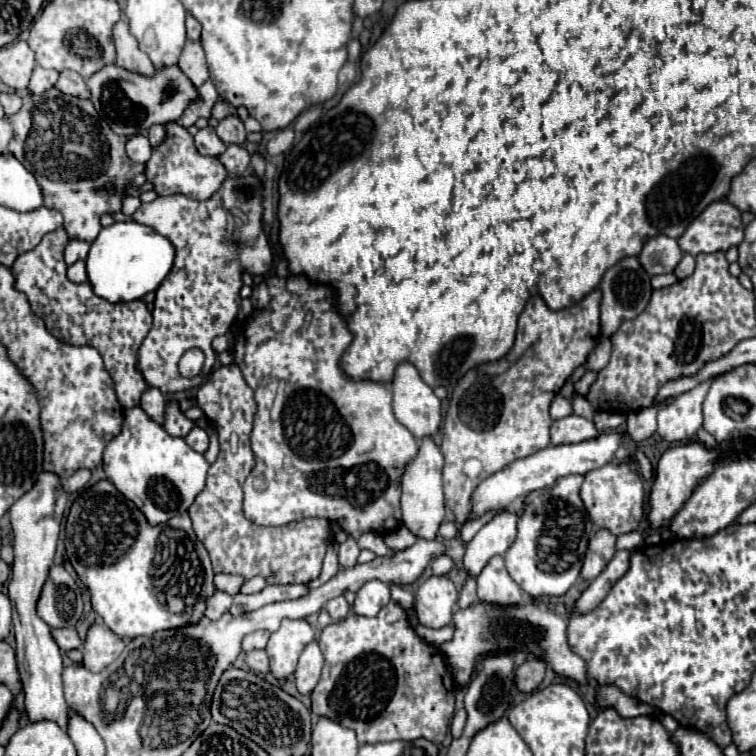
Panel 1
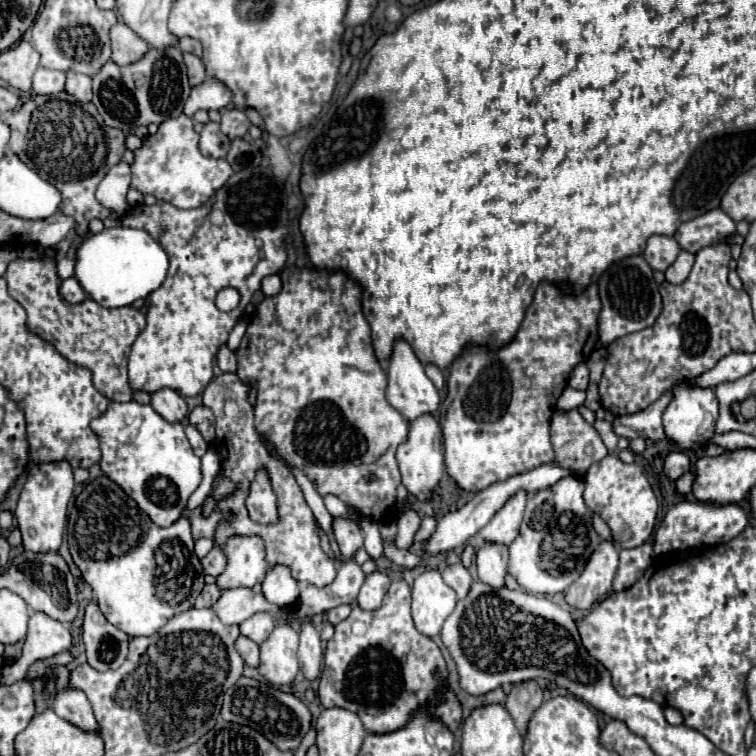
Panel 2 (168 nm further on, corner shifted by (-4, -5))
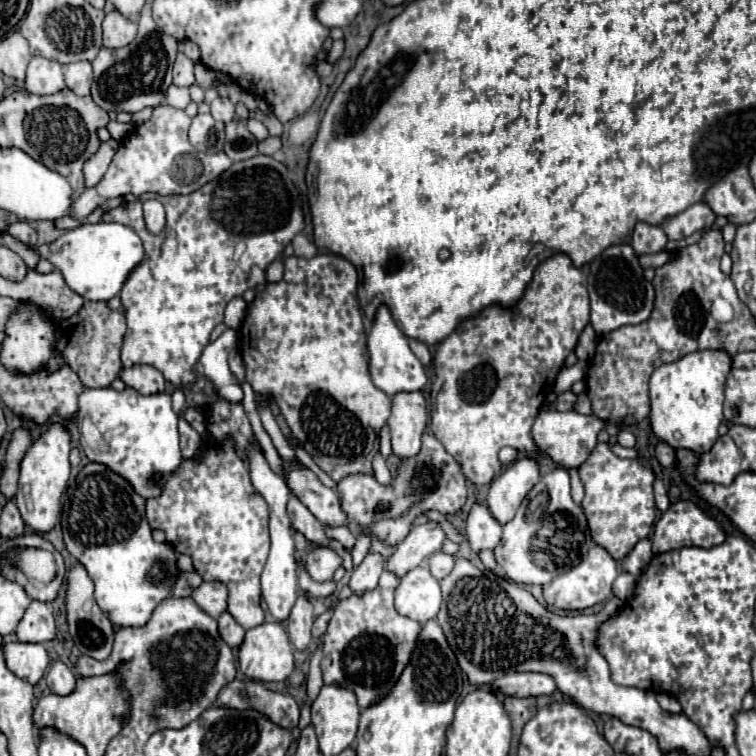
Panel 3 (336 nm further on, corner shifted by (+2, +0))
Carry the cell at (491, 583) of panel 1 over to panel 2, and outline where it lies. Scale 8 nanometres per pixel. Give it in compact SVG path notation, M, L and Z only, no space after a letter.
M483 542L483 546L479 546L475 554L479 580L493 588L505 586L507 558L509 558L509 548L505 544Z

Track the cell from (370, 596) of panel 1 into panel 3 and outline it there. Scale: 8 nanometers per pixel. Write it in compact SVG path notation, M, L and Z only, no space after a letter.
M369 553L365 557L365 561L357 569L353 569L353 573L351 573L351 581L349 581L351 591L355 595L363 595L367 591L373 591L379 583L379 575L385 567L383 563L385 563L385 559L381 555Z

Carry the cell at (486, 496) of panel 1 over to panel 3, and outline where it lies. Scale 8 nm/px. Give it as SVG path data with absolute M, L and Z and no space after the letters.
M427 521L419 527L413 527L409 535L397 545L395 553L389 557L387 567L397 577L403 577L407 571L421 565L429 555L441 551L445 541L447 535L443 531L443 525L437 521Z

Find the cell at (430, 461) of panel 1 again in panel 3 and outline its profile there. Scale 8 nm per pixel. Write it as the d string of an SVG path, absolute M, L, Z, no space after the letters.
M397 393L389 417L393 453L399 459L411 459L421 451L421 437L427 429L429 411L423 393Z

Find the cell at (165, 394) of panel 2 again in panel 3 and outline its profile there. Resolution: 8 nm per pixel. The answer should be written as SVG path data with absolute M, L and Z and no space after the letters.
M133 365L129 369L123 369L119 377L127 387L139 391L141 395L155 395L159 391L165 391L163 375L151 365Z

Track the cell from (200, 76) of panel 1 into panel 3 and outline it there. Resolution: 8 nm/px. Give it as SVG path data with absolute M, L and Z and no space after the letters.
M183 53L177 55L177 61L175 61L175 67L173 67L173 83L177 87L189 87L195 83L195 75L193 75L193 67L195 63L185 57Z

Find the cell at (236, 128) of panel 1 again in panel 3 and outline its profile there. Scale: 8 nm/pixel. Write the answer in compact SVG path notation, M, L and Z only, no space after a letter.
M217 97L211 103L211 115L223 123L229 123L235 119L235 105L227 97Z

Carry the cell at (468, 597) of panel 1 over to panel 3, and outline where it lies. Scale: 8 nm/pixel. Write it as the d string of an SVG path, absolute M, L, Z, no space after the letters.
M433 553L431 557L429 557L429 569L431 569L431 573L433 573L433 577L435 579L445 579L451 571L453 571L453 567L455 567L455 561L453 561L453 557L451 555L447 555L447 553Z

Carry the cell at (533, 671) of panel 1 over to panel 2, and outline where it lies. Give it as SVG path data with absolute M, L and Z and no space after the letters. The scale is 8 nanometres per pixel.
M521 682L515 684L513 690L507 696L505 708L515 720L517 730L525 736L527 734L527 724L533 716L533 712L543 704L543 690L539 688L537 682Z

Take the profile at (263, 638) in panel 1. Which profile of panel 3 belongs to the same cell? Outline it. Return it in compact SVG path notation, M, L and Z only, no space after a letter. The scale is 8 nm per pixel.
M231 443L223 447L209 447L203 463L187 459L173 477L167 481L165 491L159 499L147 501L147 519L153 529L163 529L167 541L179 553L189 553L195 571L205 581L221 581L229 587L229 613L243 629L253 629L265 621L265 613L259 605L259 577L269 555L269 511L267 503L253 493L251 479L247 479L247 465L237 457Z

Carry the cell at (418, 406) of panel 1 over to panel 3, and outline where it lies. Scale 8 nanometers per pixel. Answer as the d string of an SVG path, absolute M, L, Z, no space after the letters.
M381 305L377 309L377 315L371 323L371 331L367 335L367 351L369 351L371 379L373 379L375 387L379 387L383 393L387 393L389 397L395 397L397 393L403 393L403 391L423 391L423 387L427 383L425 369L423 369L421 361L409 349L407 337L399 331L399 327L395 325L395 321L385 305Z

